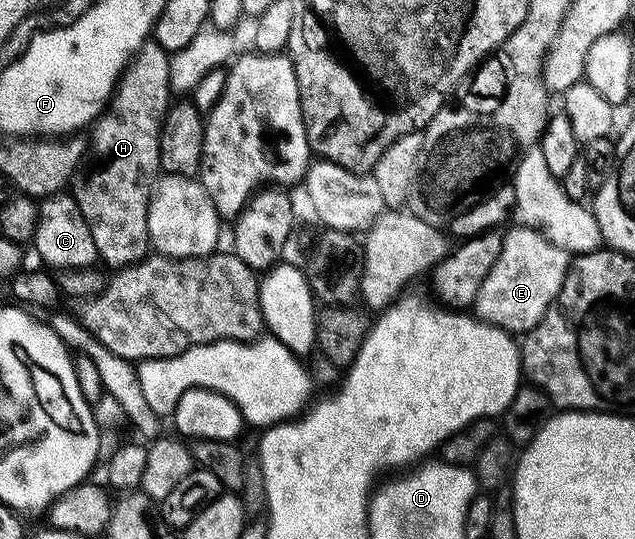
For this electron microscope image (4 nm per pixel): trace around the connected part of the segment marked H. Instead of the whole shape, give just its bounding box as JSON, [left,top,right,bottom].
[70,40,173,267]

